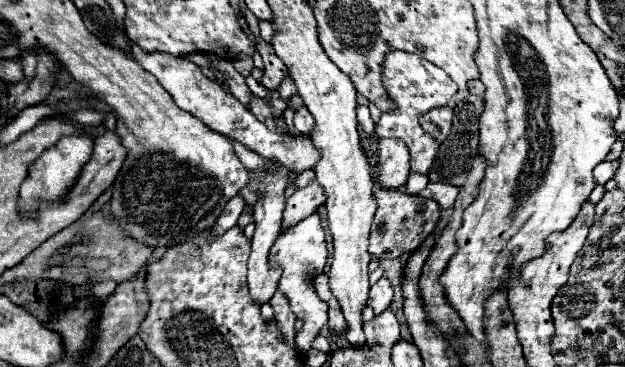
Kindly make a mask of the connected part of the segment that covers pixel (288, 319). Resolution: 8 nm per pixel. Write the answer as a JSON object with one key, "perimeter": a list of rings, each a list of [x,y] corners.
{"perimeter":[[[275,292],[275,296],[271,298],[271,306],[275,310],[275,320],[279,324],[279,330],[283,334],[283,340],[287,344],[295,344],[295,320],[297,316],[293,316],[293,310],[289,308],[289,300],[285,300],[283,292]]]}

